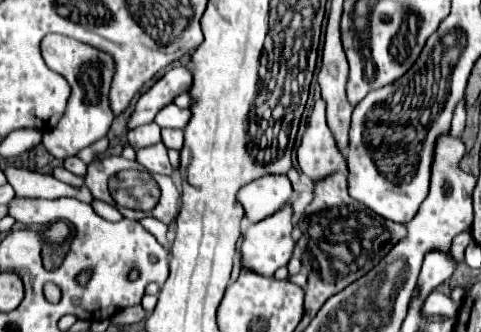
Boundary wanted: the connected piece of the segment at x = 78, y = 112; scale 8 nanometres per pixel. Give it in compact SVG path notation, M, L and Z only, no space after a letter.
M47 34L41 40L41 56L45 64L61 74L69 86L71 86L71 96L65 106L65 114L61 116L61 122L43 134L43 146L59 160L65 160L69 156L75 156L81 148L91 146L99 138L103 138L113 122L113 112L109 110L109 88L111 88L111 78L115 70L113 58L109 54L77 42L73 38L65 38L59 34Z

